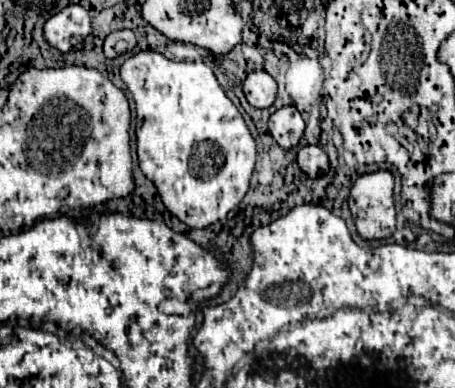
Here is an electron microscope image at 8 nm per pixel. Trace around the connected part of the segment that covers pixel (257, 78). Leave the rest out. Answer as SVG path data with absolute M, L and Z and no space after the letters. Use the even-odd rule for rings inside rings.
M264 70L250 72L244 80L244 96L254 108L270 108L272 102L276 100L274 78Z

